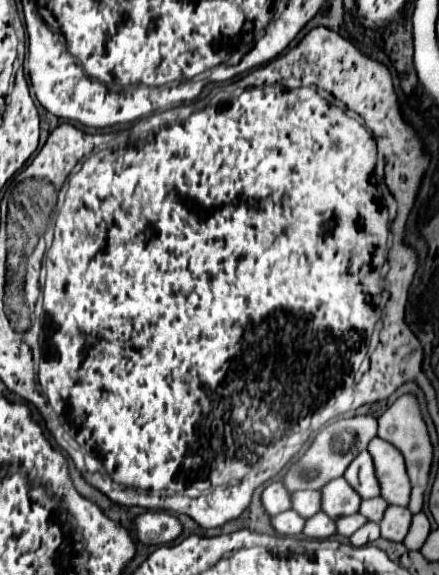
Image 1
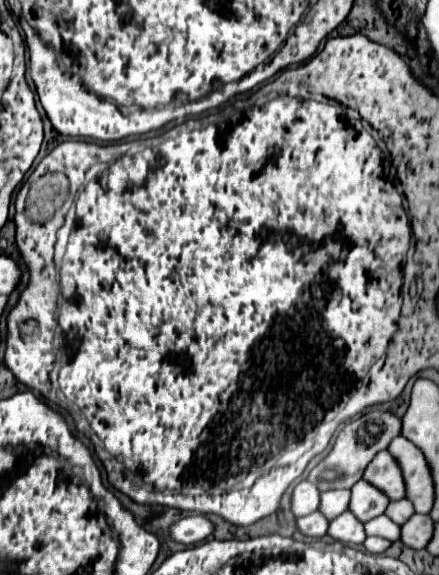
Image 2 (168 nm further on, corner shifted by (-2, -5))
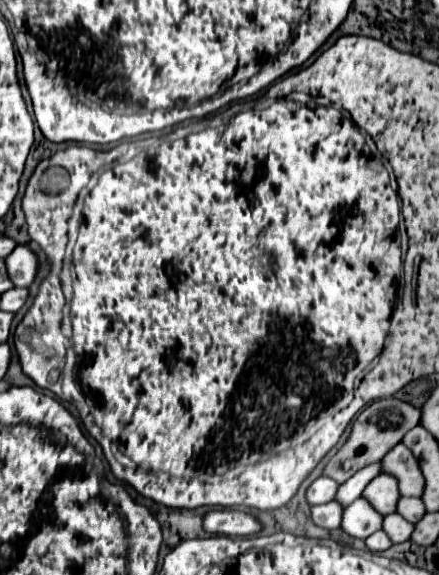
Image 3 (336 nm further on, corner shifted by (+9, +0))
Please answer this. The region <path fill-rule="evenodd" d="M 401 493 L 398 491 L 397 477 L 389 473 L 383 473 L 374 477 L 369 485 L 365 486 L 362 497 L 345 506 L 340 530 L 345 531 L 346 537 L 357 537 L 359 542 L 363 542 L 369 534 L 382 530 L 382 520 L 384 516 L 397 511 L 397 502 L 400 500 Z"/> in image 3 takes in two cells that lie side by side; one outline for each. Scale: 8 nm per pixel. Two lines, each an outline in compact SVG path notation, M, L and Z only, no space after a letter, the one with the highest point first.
M389 473L374 477L373 481L365 486L362 497L383 516L396 512L397 502L402 497L398 491L397 477Z
M359 497L343 510L343 519L340 530L345 531L346 537L357 537L363 542L369 534L382 530L384 516L370 506L368 500Z

